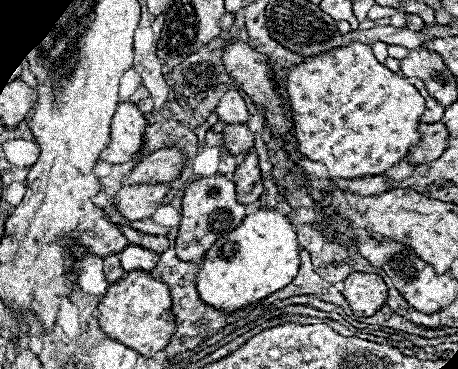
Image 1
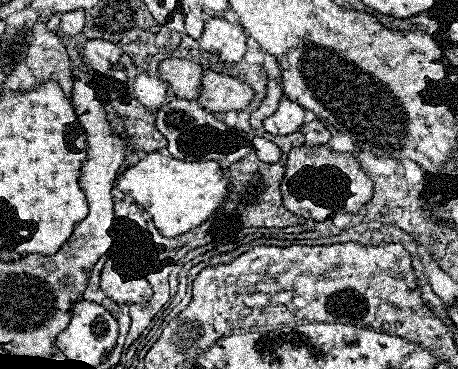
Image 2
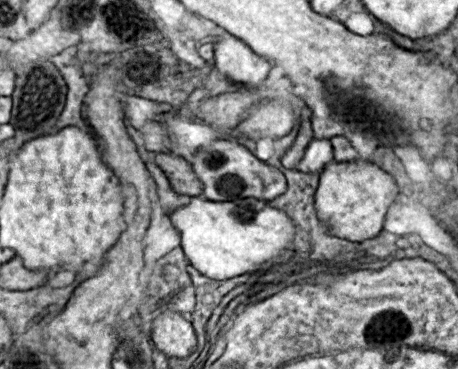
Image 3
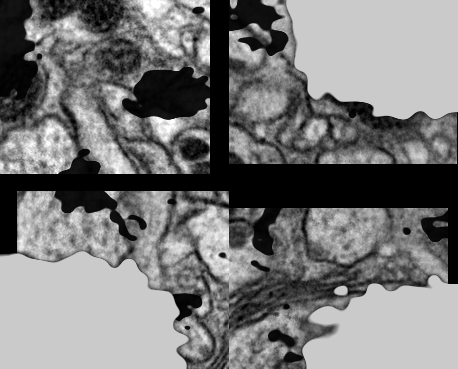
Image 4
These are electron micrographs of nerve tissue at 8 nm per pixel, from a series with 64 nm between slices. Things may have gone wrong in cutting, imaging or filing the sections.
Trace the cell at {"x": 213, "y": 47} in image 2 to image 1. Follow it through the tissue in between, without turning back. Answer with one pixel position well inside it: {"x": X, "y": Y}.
{"x": 128, "y": 130}

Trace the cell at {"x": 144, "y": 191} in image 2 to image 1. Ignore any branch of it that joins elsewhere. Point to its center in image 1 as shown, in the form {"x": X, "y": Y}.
{"x": 259, "y": 259}

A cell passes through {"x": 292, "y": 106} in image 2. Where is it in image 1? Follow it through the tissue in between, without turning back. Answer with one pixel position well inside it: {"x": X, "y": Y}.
{"x": 133, "y": 257}

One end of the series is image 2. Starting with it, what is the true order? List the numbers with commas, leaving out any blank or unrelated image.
2, 4, 3, 1

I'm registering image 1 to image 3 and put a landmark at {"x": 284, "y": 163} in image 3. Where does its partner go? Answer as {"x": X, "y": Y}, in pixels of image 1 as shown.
{"x": 165, "y": 240}

